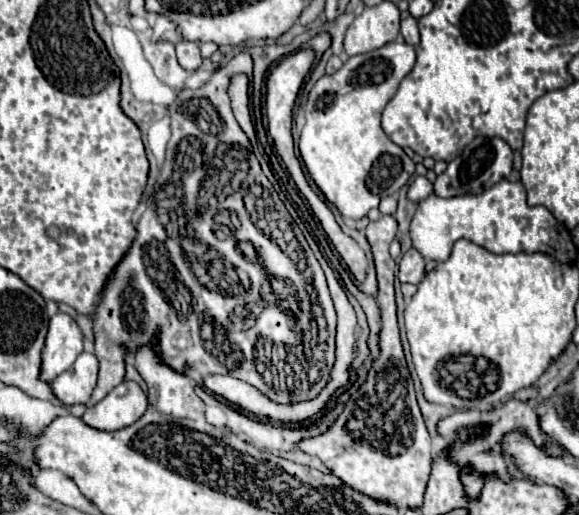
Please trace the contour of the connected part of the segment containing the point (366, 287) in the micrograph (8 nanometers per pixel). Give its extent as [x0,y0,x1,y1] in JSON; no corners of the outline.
[358,260,376,296]

